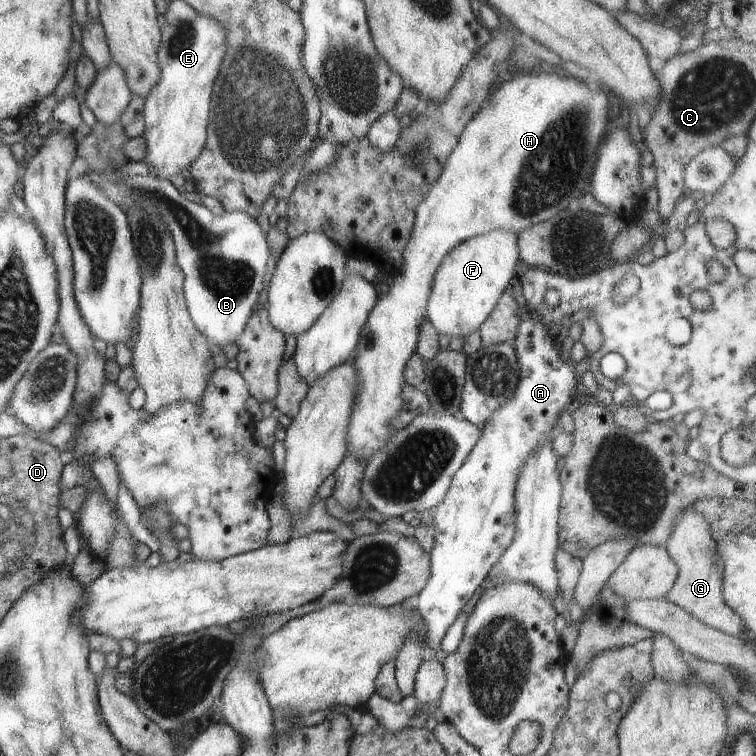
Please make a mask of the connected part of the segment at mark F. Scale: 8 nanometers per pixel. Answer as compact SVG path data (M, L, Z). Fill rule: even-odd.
M502 228L474 236L450 250L434 274L426 302L426 317L436 332L448 338L460 338L479 330L502 293L510 290L510 280L519 256L514 234Z

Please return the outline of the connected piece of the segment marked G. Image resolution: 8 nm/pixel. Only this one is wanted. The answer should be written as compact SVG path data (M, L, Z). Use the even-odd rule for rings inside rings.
M694 504L684 508L684 512L680 514L680 520L676 522L676 528L672 530L665 544L668 556L676 562L678 574L664 598L720 632L736 637L746 636L743 620L724 600L722 590L724 564L718 558L716 543L708 518L702 512L698 512Z

